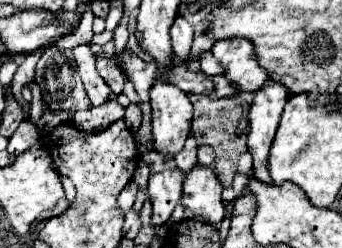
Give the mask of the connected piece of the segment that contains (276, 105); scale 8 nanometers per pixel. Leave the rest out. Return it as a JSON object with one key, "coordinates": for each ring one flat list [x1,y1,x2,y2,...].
{"coordinates":[[281,82,263,84,253,92,253,102,249,108,249,138,247,146,253,156,253,176,261,182,271,182,267,172,269,148,279,124,285,102,289,100,289,90]]}

